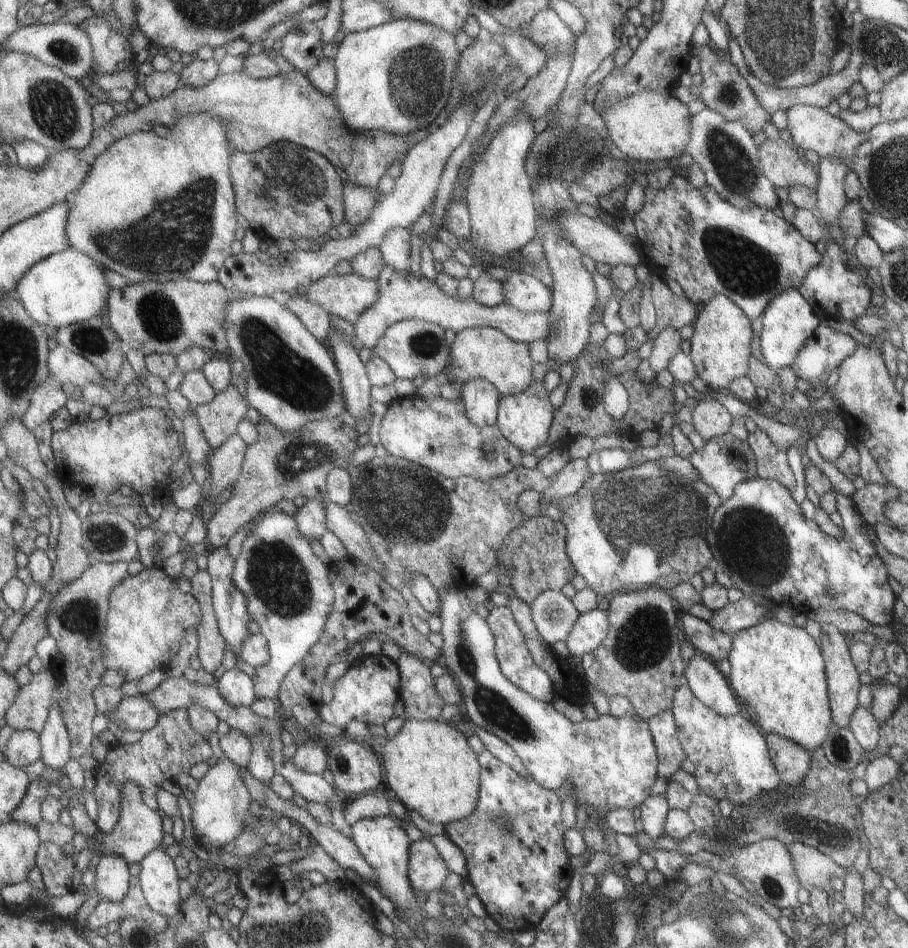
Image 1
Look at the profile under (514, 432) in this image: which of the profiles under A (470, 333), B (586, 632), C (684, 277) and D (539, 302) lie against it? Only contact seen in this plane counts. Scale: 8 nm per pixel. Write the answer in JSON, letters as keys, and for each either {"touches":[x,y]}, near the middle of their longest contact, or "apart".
{"A":{"touches":[516,392]},"B":"apart","C":"apart","D":"apart"}

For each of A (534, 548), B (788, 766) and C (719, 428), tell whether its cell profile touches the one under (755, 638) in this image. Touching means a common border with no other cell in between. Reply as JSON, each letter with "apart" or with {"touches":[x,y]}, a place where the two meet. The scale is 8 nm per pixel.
{"A":"apart","B":{"touches":[789,739]},"C":"apart"}

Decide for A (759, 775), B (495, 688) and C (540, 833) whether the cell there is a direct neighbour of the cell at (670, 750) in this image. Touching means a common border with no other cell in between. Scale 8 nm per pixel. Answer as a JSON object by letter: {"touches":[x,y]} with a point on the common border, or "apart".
{"A":{"touches":[675,735]},"B":{"touches":[653,746]},"C":"apart"}

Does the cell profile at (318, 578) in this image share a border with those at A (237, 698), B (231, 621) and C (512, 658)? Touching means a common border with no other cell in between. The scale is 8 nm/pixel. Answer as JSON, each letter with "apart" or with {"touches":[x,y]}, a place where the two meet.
{"A":{"touches":[254,687]},"B":{"touches":[241,590]},"C":"apart"}

